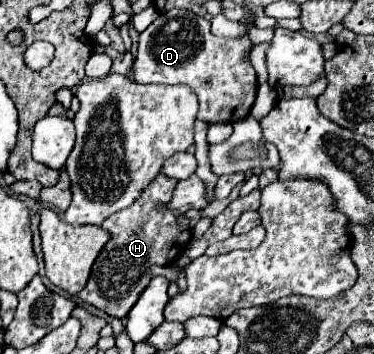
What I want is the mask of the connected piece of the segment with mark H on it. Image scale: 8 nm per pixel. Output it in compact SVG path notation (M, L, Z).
M157 175L155 181L141 193L141 197L131 207L117 211L115 215L103 221L103 229L111 233L111 239L95 259L91 277L83 291L77 293L77 297L105 311L111 317L125 319L131 307L137 303L143 289L151 281L147 269L151 265L171 265L177 261L177 257L185 251L185 247L191 241L189 219L177 211L157 209L157 205L167 205L171 201L175 185L175 179Z

